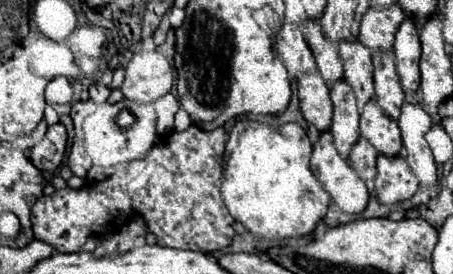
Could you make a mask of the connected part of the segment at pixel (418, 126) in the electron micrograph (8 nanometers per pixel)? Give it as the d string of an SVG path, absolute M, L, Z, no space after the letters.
M405 102L401 106L401 116L399 116L397 124L403 134L407 164L417 174L421 186L433 186L437 180L437 162L423 138L425 132L433 124L431 114L427 110L423 110L419 104Z

